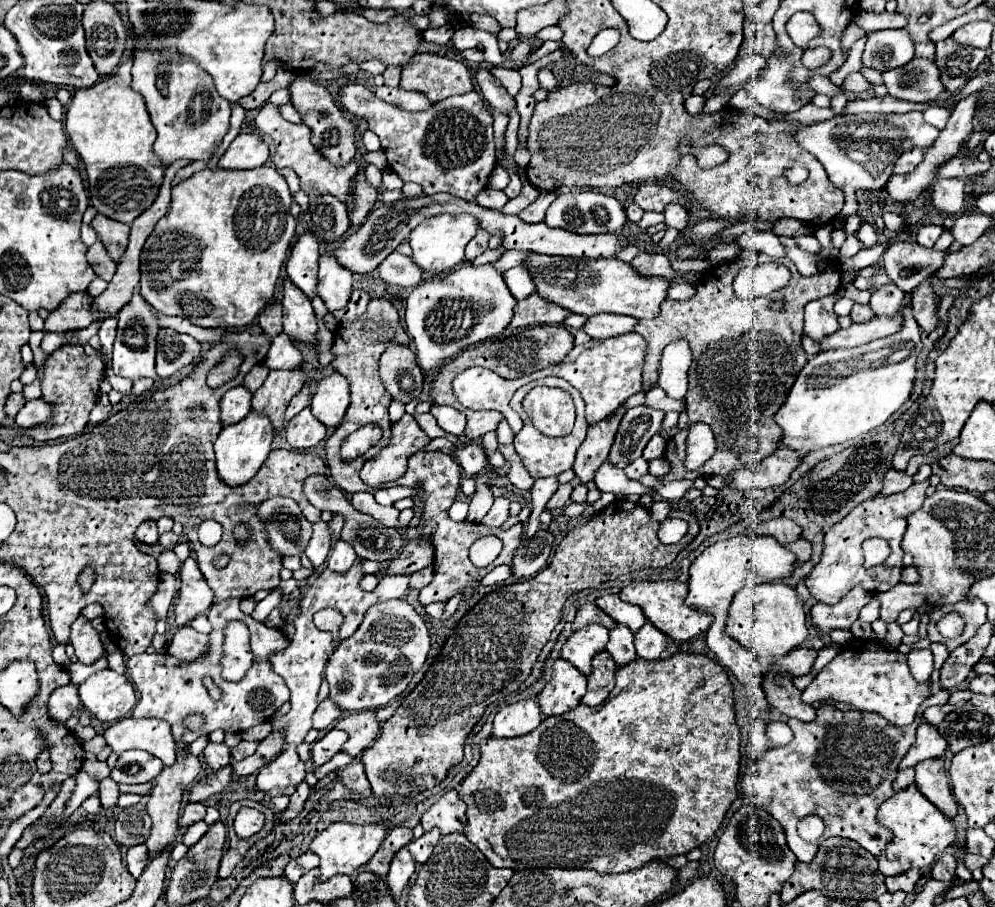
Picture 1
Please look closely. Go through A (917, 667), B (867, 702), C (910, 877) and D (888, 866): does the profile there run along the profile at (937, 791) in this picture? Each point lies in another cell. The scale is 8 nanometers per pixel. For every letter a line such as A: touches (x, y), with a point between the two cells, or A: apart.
A: apart
B: apart
C: apart
D: touches (930, 802)

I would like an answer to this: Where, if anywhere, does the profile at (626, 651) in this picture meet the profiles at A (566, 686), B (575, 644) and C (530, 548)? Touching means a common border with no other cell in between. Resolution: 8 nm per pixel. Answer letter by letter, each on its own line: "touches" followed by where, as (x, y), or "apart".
A: apart
B: touches (608, 639)
C: apart

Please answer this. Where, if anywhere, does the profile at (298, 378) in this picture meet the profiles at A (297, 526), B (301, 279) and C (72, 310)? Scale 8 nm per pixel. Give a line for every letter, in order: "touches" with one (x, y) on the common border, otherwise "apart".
A: apart
B: apart
C: apart

